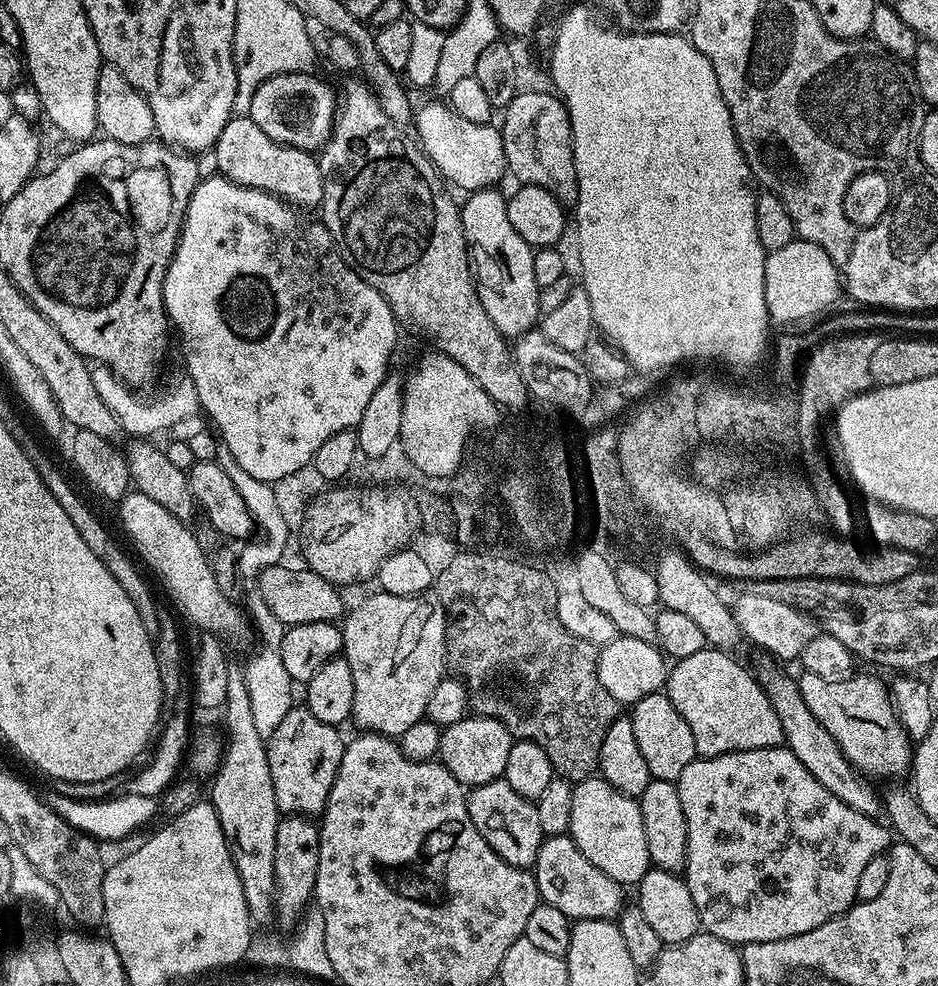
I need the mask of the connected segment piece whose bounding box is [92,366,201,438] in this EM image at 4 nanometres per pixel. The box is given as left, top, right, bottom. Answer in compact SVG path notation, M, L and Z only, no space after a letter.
M93 367L92 377L94 378L94 390L98 390L98 398L102 398L102 402L106 402L106 406L110 406L121 429L125 433L129 432L129 437L132 438L155 437L155 432L164 432L167 428L172 428L175 424L190 419L195 412L201 411L194 386L187 378L181 378L177 384L170 385L165 396L139 396L136 393L139 391L133 390L125 384L111 367Z

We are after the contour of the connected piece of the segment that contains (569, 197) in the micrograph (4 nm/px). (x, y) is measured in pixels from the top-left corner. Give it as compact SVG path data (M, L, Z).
M517 91L513 100L502 109L504 121L499 121L498 127L506 150L507 171L517 180L517 185L542 186L542 190L550 190L560 204L572 206L578 198L578 174L574 170L568 107L559 95L548 92Z

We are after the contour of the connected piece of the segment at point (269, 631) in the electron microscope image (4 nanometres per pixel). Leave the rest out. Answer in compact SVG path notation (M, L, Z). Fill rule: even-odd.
M252 594L252 597L249 598L248 604L246 603L246 612L250 617L250 624L255 635L256 632L260 635L260 645L257 646L252 661L243 665L246 691L250 693L250 711L252 711L258 734L262 734L266 742L270 734L278 730L282 718L286 718L286 714L294 706L294 700L292 700L294 682L290 674L286 674L286 666L282 666L282 654L280 653L280 643L286 626L278 622L278 618L274 618L270 606L262 602L259 594Z

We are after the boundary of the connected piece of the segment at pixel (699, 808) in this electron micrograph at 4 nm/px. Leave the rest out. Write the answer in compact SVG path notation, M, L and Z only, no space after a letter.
M786 746L697 758L690 762L690 766L686 766L686 770L682 770L674 783L688 827L688 856L684 860L682 875L688 883L690 898L694 898L694 906L700 915L701 929L737 946L754 942L778 942L778 938L794 938L794 934L806 934L806 930L814 930L822 926L822 922L830 922L830 918L842 915L857 903L858 877L862 874L862 869L868 865L870 858L881 855L890 844L889 829L883 823L880 825L879 819L862 814L846 806L846 802L834 798L834 794L830 794L830 790L826 790L826 786L822 786L822 782L818 782L818 778L814 778L814 774L810 774L810 770L806 770L806 766L802 766L802 762L798 762L798 758L794 758L794 754Z

